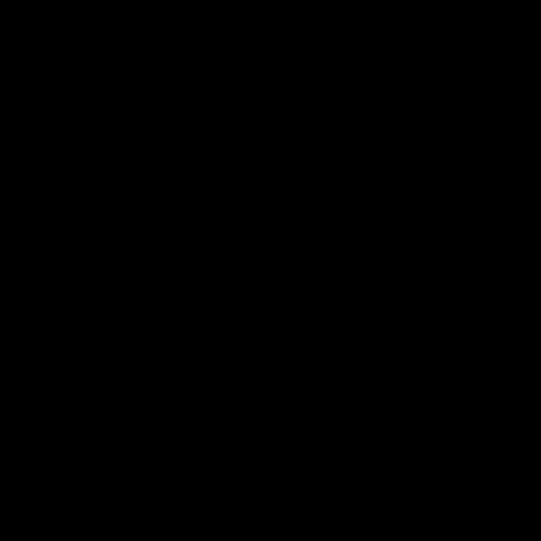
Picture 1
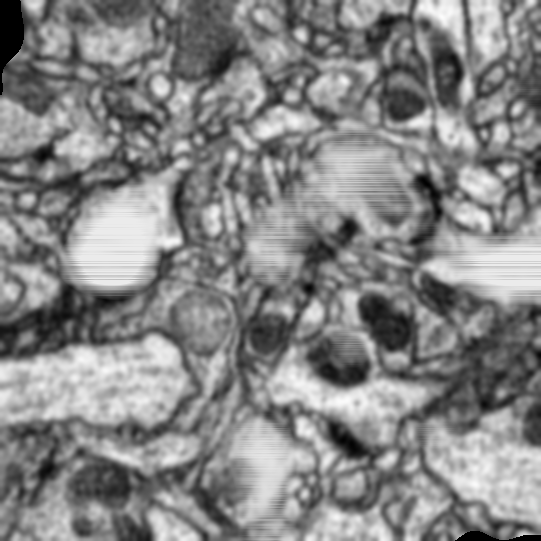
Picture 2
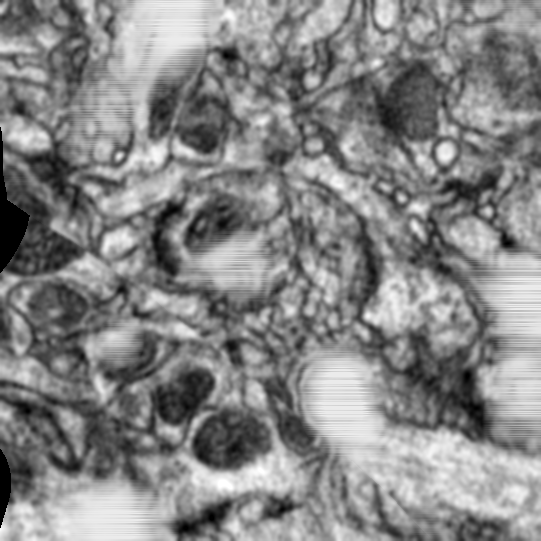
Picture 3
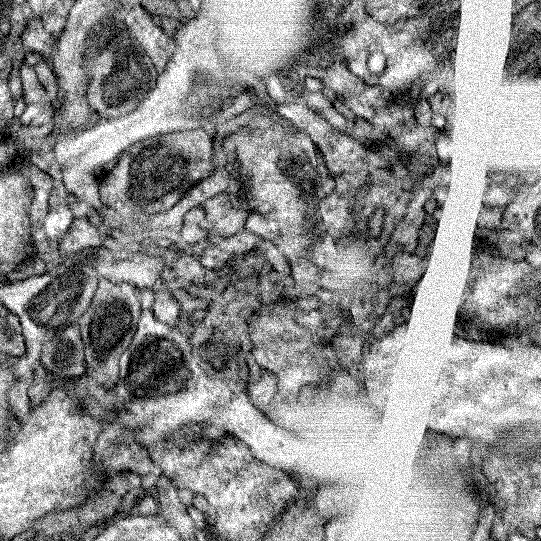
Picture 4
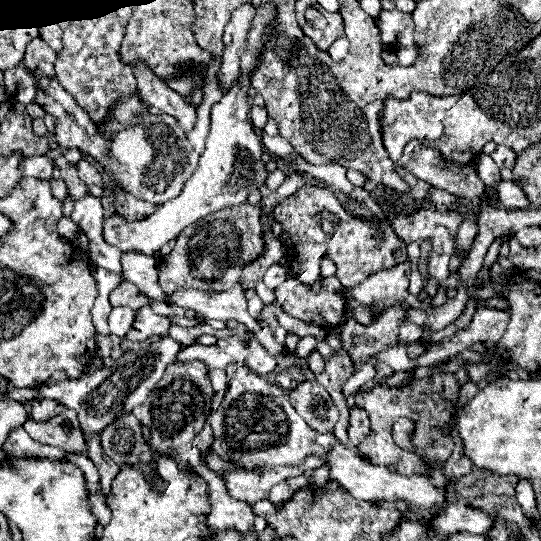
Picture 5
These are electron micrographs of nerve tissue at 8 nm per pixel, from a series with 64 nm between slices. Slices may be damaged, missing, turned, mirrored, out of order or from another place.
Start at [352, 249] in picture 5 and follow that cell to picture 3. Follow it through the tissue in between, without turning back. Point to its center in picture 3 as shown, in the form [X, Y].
[358, 265]

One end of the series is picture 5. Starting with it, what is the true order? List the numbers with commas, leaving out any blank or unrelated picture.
5, 4, 3, 2

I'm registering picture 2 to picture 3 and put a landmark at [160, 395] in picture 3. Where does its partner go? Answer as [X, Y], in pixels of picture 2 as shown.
[410, 323]

